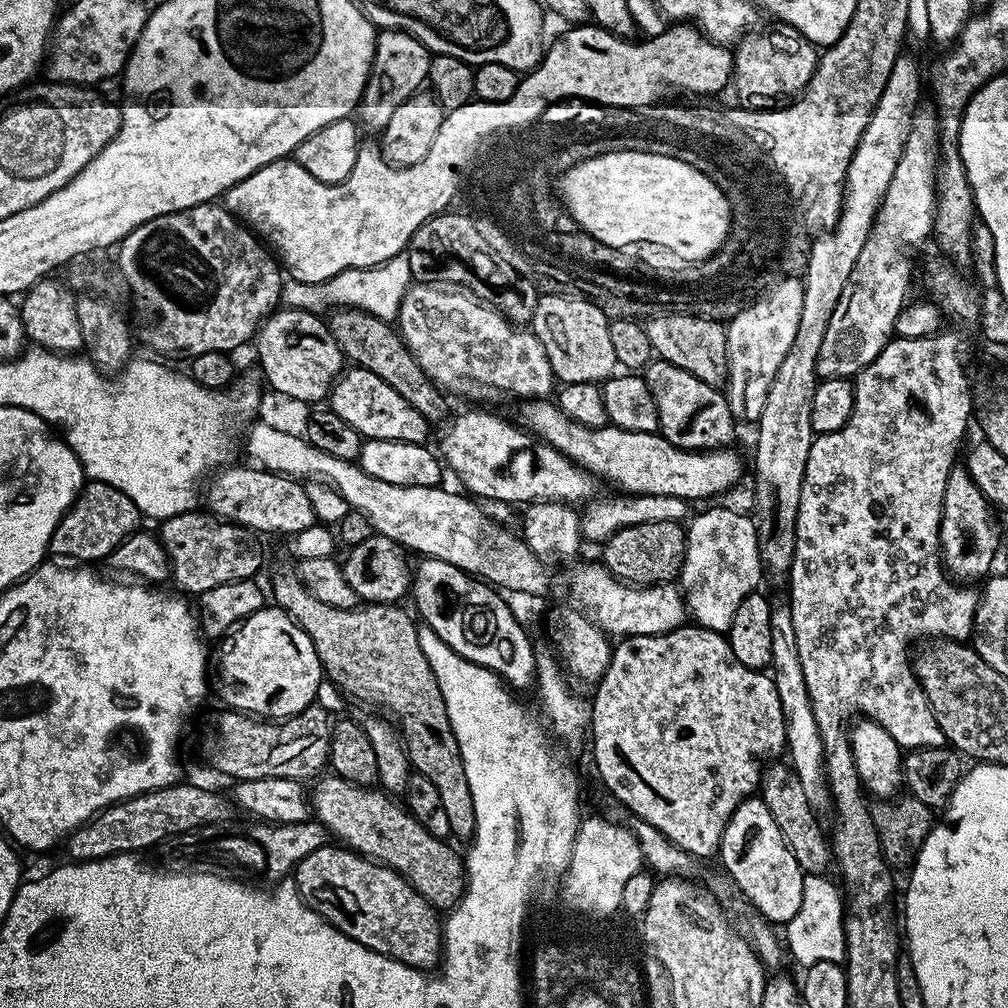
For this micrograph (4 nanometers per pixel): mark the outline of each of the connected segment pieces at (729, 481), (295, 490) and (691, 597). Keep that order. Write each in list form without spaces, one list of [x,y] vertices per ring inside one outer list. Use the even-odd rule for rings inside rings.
[[[528,402],[523,405],[523,427],[534,436],[539,436],[554,450],[558,450],[567,460],[586,469],[601,481],[609,480],[617,484],[619,491],[624,494],[645,496],[646,494],[666,494],[674,498],[682,498],[689,502],[704,500],[707,496],[716,496],[727,488],[732,488],[740,480],[744,472],[744,460],[735,452],[735,447],[710,448],[707,450],[693,450],[691,448],[679,448],[674,446],[664,436],[656,432],[635,432],[615,426],[603,428],[587,428],[578,422],[574,422],[567,414],[552,402]]]
[[[251,466],[252,468],[228,467],[221,467],[215,473],[217,476],[208,484],[208,505],[206,508],[211,515],[228,520],[231,524],[241,524],[243,528],[250,528],[257,534],[265,534],[264,532],[295,534],[306,530],[306,526],[317,523],[314,510],[310,506],[310,498],[306,498],[304,484],[299,479],[270,472],[259,466]]]
[[[708,508],[695,516],[696,513],[691,517],[686,528],[688,541],[678,584],[684,593],[684,602],[691,619],[693,616],[696,619],[693,621],[701,628],[709,628],[712,632],[724,634],[734,622],[734,614],[738,606],[742,606],[744,599],[761,587],[762,536],[761,533],[756,533],[755,519],[752,521],[750,517],[743,516],[732,508]]]

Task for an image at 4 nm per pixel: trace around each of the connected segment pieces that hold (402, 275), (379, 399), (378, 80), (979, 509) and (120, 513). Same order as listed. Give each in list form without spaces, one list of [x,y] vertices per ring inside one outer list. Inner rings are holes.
[[[400,253],[376,268],[348,268],[342,274],[322,284],[299,284],[291,278],[285,279],[281,292],[281,303],[285,307],[305,309],[316,315],[324,310],[356,308],[372,313],[389,322],[399,317],[402,298],[413,283],[408,257]]]
[[[359,366],[349,367],[333,383],[330,411],[352,426],[364,440],[393,440],[407,444],[424,444],[427,441],[430,421],[422,418],[422,414],[414,410],[414,406],[410,406],[398,390],[394,390],[394,386],[382,382],[378,374],[370,374],[370,370]]]
[[[384,30],[376,37],[376,53],[372,59],[372,69],[368,71],[368,84],[358,105],[358,120],[361,125],[373,128],[376,134],[383,133],[386,122],[390,122],[390,114],[402,106],[412,96],[417,95],[420,83],[428,80],[433,57],[428,47],[418,42],[408,32]]]
[[[953,467],[952,473],[946,478],[940,519],[940,554],[944,570],[953,581],[983,581],[993,571],[991,568],[996,560],[996,551],[1000,548],[1000,536],[996,533],[991,511],[993,509],[982,490],[976,485],[974,478],[968,476],[967,467]]]
[[[89,481],[55,527],[48,543],[49,553],[82,562],[107,559],[122,541],[143,525],[141,522],[144,522],[143,517],[132,514],[132,507],[126,500],[124,492],[108,483]]]

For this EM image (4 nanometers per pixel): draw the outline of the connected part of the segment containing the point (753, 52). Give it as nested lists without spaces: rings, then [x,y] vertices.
[[[784,30],[780,36],[780,41],[775,44],[772,40],[767,40],[764,36],[752,36],[748,34],[735,45],[732,52],[732,79],[731,87],[736,87],[736,92],[744,100],[772,100],[768,102],[780,102],[785,98],[795,97],[804,91],[804,88],[810,82],[810,78],[816,69],[818,59],[817,45],[801,36],[799,32]]]

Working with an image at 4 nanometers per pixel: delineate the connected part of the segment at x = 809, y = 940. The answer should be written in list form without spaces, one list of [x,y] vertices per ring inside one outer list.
[[[805,874],[800,909],[785,925],[784,942],[790,956],[808,967],[816,962],[843,963],[847,957],[844,932],[844,909],[846,907],[841,889],[824,874]]]

